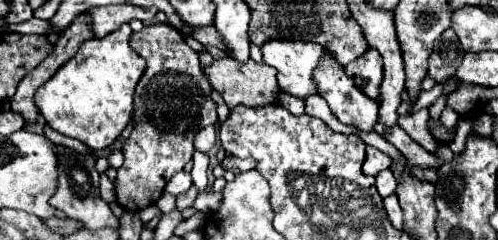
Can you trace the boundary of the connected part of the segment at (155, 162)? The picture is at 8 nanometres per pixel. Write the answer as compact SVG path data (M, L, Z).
M170 24L144 26L132 34L132 48L146 60L146 72L134 94L134 130L126 140L124 164L118 168L116 198L130 212L156 204L166 182L192 160L194 136L208 124L216 124L216 104L210 98L208 78L200 70L198 54Z

